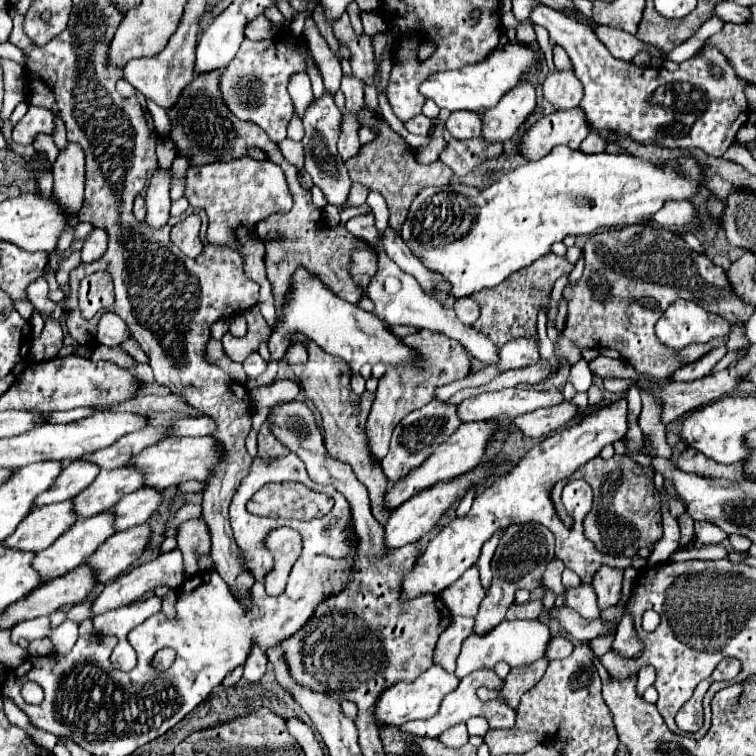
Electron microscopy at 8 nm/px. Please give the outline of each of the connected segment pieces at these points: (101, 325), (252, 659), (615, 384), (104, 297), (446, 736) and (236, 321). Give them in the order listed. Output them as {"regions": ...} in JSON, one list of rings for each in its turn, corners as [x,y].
{"regions":[[[[104,312],[98,322],[96,340],[104,346],[118,346],[126,338],[130,338],[130,330],[128,330],[126,322],[114,312]]],[[[254,646],[252,652],[250,652],[250,656],[248,656],[248,660],[246,660],[246,664],[244,664],[244,678],[250,684],[258,682],[264,676],[264,672],[266,672],[266,664],[268,664],[266,654],[260,648]]],[[[606,378],[604,380],[604,388],[608,392],[622,392],[622,394],[626,394],[630,386],[632,386],[630,380],[618,380],[618,378]]],[[[96,272],[80,282],[78,304],[82,318],[90,320],[96,312],[110,308],[112,302],[114,302],[114,290],[108,272]]],[[[456,724],[452,728],[448,728],[446,732],[440,734],[438,738],[444,746],[448,748],[460,748],[468,742],[468,730],[466,730],[466,724]]],[[[243,315],[235,316],[230,321],[229,332],[236,337],[242,337],[247,333],[247,322]]]]}

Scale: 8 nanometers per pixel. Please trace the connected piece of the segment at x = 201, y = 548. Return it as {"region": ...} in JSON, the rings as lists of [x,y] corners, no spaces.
{"region":[[[202,518],[188,520],[178,528],[178,548],[186,550],[186,554],[200,558],[200,554],[210,552],[210,534]]]}

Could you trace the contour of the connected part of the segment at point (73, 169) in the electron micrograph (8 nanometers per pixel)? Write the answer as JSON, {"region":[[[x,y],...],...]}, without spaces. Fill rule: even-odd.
{"region":[[[68,142],[64,150],[60,150],[52,174],[54,174],[54,196],[56,202],[64,206],[72,216],[80,210],[84,200],[84,182],[86,182],[86,160],[84,150],[76,146],[76,142]]]}

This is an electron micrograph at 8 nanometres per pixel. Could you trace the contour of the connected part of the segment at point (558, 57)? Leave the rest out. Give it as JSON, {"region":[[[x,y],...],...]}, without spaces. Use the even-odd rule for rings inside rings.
{"region":[[[554,46],[554,66],[558,70],[572,70],[572,62],[570,62],[568,54],[564,52],[564,48],[560,48],[560,46]]]}

